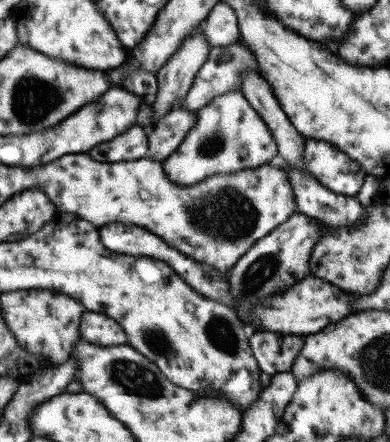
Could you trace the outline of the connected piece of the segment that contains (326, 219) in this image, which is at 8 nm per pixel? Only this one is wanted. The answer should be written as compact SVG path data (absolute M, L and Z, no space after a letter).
M278 158L274 162L276 162L276 166L285 171L288 181L293 187L296 213L299 212L308 218L314 218L316 221L320 221L322 225L330 227L350 227L350 225L356 225L356 223L364 221L367 208L362 208L354 196L342 196L332 193L329 189L320 185L312 175L306 172L302 173L299 169L290 167L285 161Z

